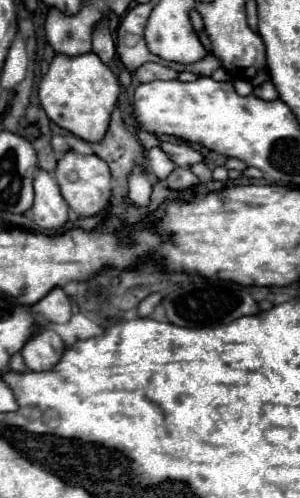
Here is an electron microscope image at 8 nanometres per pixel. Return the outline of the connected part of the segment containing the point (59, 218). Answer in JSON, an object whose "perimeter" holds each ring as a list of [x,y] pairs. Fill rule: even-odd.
{"perimeter":[[[38,171],[34,179],[34,205],[32,219],[44,231],[56,231],[68,223],[68,205],[60,195],[54,177],[46,171]]]}

